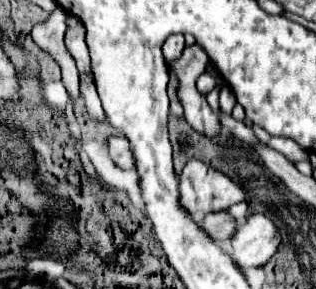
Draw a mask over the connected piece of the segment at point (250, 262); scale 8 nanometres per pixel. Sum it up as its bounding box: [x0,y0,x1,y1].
[231,214,281,268]

